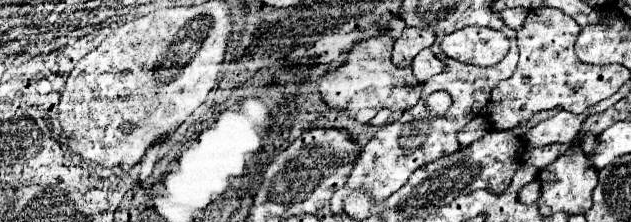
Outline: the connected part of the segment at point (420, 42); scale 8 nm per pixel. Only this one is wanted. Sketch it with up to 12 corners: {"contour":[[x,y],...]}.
{"contour":[[405,27],[393,63],[407,65],[435,43],[431,29]]}

